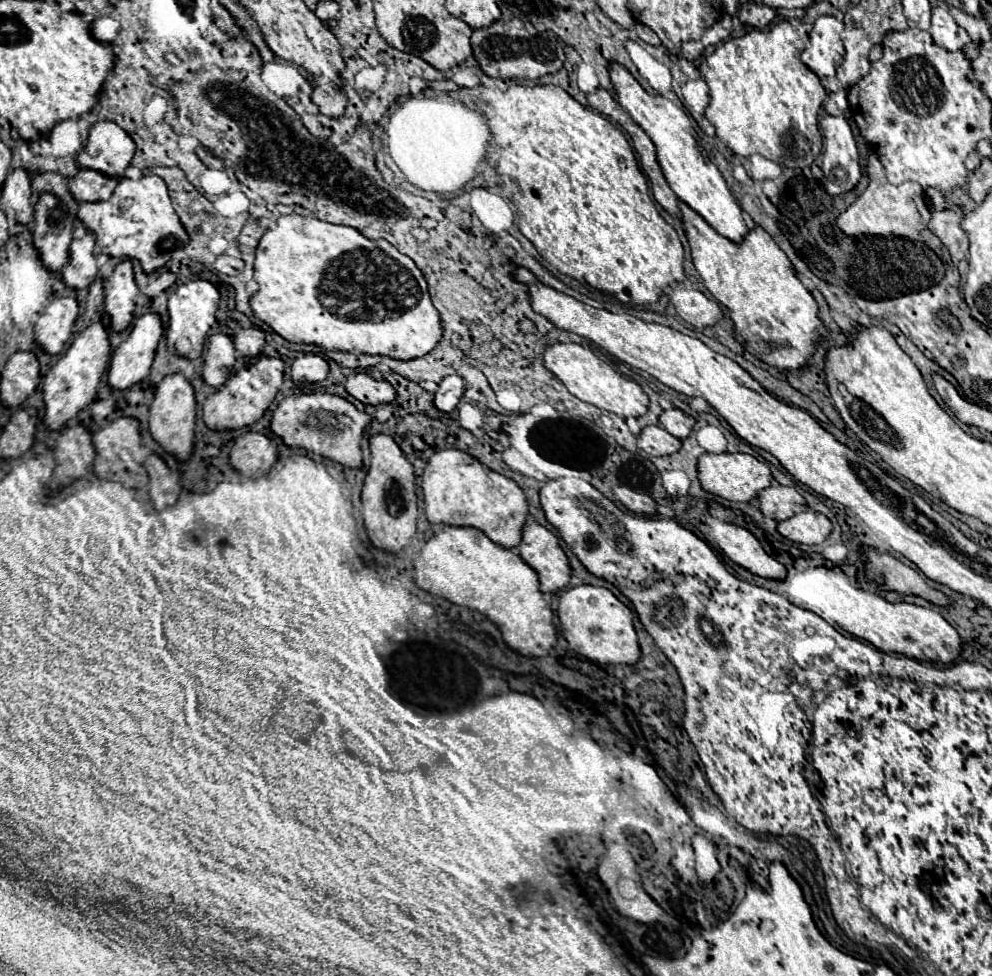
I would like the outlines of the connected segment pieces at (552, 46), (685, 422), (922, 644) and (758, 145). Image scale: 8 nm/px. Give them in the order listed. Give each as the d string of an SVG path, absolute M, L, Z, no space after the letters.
M513 18L509 22L497 20L487 28L473 30L471 48L473 48L473 56L479 62L479 68L491 78L535 80L545 74L553 74L561 70L565 62L565 54L557 36L549 32L539 32L531 22L521 22L519 18Z
M671 408L671 410L663 410L659 416L659 426L665 428L669 434L673 434L675 438L687 438L695 426L695 418L691 418L689 414L685 414L679 408Z
M809 568L805 572L789 570L783 582L759 576L755 582L757 586L781 594L795 606L819 614L831 626L867 640L881 652L897 652L933 664L951 664L961 654L961 636L939 612L907 602L891 604L877 594L855 588L843 572L835 572L833 568Z
M783 20L773 28L751 30L741 38L731 38L721 42L713 54L701 60L699 72L709 86L711 102L705 110L707 120L715 126L717 138L729 146L739 156L761 154L767 160L777 162L787 168L805 168L821 152L821 132L817 126L819 108L827 96L819 78L801 62L801 52L805 44L797 36L795 28Z

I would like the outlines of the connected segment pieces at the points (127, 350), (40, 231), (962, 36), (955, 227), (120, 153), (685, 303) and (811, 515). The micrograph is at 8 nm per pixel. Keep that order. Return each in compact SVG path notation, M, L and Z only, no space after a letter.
M148 313L138 318L127 340L111 356L109 386L125 390L145 380L161 336L163 327L158 314Z
M41 194L35 204L33 246L49 272L57 274L69 262L71 240L73 224L67 208L53 194Z
M935 6L933 8L929 34L939 48L945 48L949 52L957 52L969 42L967 32L961 26L955 24L955 20L951 18L951 14L945 6Z
M941 210L931 212L931 220L927 228L945 244L945 248L951 254L951 260L957 264L959 260L967 258L969 240L965 230L961 228L961 218L953 210Z
M101 120L91 132L87 146L77 154L77 166L97 170L109 178L123 178L135 154L135 142L115 122Z
M677 286L671 292L671 304L675 306L677 314L695 328L713 326L723 318L721 306L715 300L709 300L699 290L687 290Z
M805 510L787 520L777 522L777 532L791 542L821 544L831 532L831 522L823 514Z

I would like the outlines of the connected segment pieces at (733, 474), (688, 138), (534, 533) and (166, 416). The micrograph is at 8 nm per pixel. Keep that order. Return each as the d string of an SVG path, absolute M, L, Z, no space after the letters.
M723 452L723 454L701 454L697 460L697 478L701 482L701 488L705 492L717 494L725 500L733 500L733 502L749 502L755 498L755 494L759 494L759 490L765 490L767 486L771 486L771 470L755 460L751 454L743 454L743 452Z
M609 62L609 76L619 106L629 112L629 116L645 130L645 134L655 144L657 162L663 170L669 188L677 194L677 198L689 204L697 214L701 214L721 236L731 238L733 242L743 240L743 234L747 234L749 226L741 214L741 206L729 192L717 166L703 158L699 144L693 138L693 126L685 110L659 94L647 94L643 86L631 76L631 72L617 62Z
M531 522L523 528L523 540L518 546L520 557L537 572L541 592L555 594L569 584L569 560L559 546L559 538L547 528Z
M171 374L161 380L161 384L155 390L155 398L151 402L151 414L149 414L149 430L151 436L159 442L159 446L175 456L177 460L185 462L193 454L193 442L195 442L195 394L191 384L181 374Z

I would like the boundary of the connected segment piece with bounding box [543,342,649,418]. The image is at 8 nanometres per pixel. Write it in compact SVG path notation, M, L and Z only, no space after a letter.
M557 342L557 344L545 348L543 362L545 362L545 368L549 372L553 372L575 398L579 398L583 402L589 402L601 410L613 412L621 418L627 418L627 416L637 418L647 412L647 404L649 404L647 394L633 380L618 373L612 364L595 356L589 348L583 348L573 342L567 342L567 344Z

